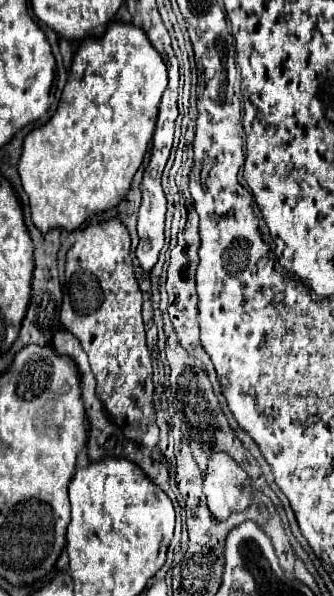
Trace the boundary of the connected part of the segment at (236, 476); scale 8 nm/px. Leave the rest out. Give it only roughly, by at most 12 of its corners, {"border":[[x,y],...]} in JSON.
{"border":[[227,453],[207,465],[211,515],[251,505],[249,475]]}

